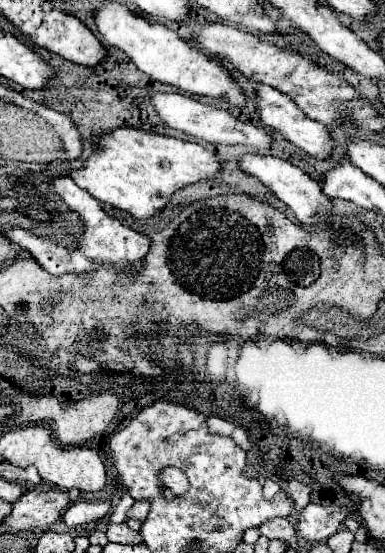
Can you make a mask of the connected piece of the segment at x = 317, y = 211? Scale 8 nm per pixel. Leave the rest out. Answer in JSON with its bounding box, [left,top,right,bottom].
[237,153,331,223]

